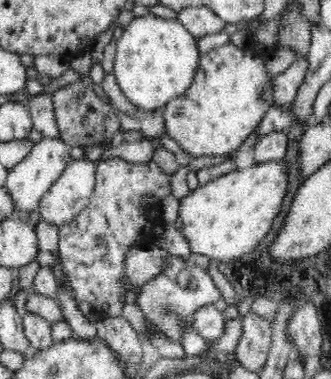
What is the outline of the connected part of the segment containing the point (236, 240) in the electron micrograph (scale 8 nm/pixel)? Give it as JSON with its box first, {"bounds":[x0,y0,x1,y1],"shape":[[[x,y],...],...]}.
{"bounds":[181,160,289,262],"shape":[[[282,160],[221,175],[181,199],[181,233],[193,253],[201,253],[212,261],[228,262],[251,253],[271,233],[289,185],[288,167]]]}

